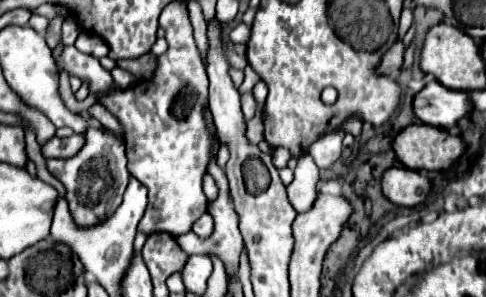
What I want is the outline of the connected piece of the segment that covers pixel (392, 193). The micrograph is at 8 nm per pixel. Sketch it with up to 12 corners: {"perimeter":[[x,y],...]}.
{"perimeter":[[410,168],[382,176],[384,196],[398,206],[426,202],[432,182]]}

